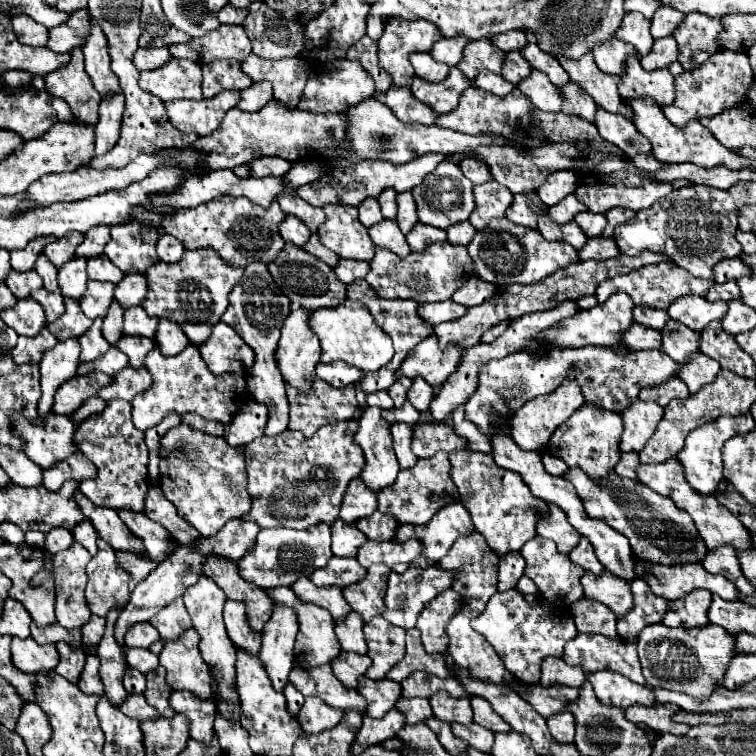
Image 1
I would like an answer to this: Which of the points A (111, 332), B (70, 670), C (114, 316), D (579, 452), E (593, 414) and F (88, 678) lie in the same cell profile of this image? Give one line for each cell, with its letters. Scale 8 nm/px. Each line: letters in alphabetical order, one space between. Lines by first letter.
A C
B
D E
F

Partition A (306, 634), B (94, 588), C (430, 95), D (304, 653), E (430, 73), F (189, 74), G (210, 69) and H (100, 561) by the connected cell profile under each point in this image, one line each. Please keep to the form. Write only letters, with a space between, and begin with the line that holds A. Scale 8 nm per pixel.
A D
B H
C
E
F
G

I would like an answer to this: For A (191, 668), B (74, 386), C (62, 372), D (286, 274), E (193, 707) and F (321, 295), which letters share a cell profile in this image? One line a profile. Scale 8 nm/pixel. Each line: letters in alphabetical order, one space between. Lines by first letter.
A
B
C
D F
E

